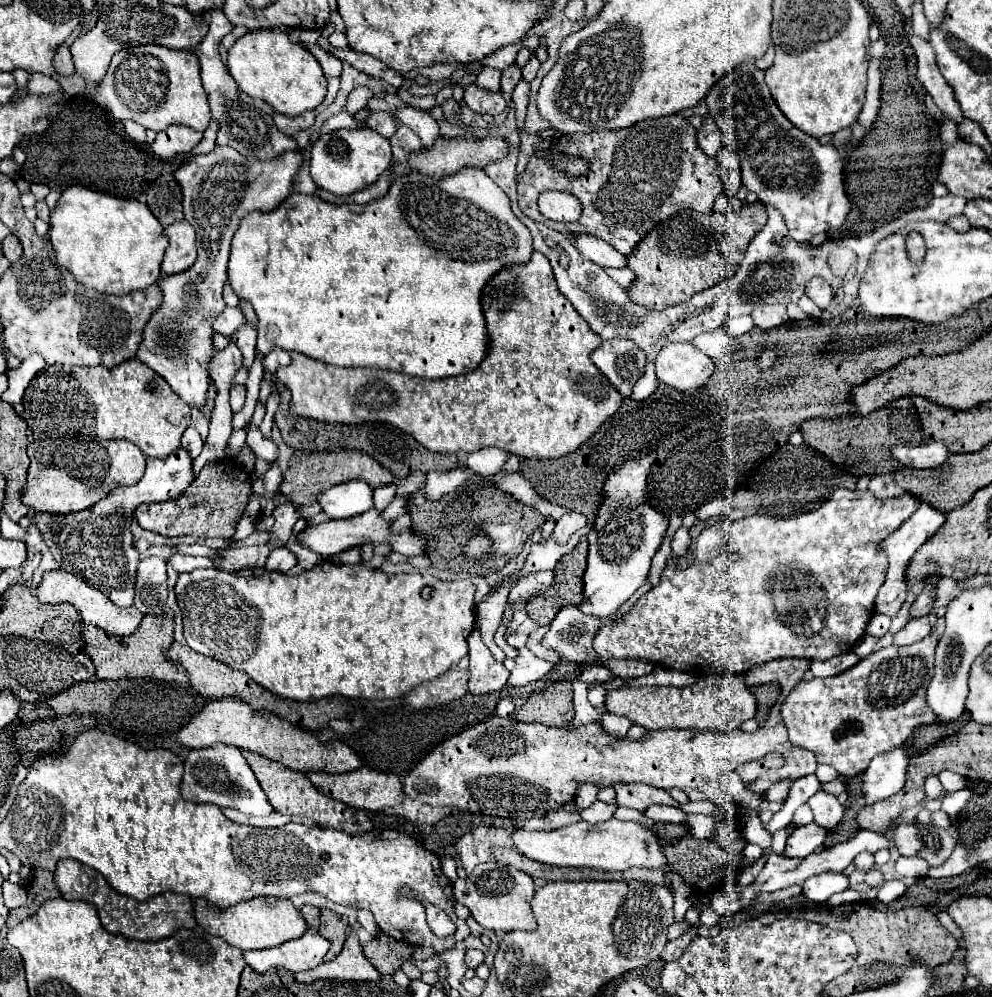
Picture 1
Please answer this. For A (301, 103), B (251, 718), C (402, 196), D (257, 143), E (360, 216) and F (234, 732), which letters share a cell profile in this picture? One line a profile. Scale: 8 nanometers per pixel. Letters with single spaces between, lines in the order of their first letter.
A
B F
C E
D

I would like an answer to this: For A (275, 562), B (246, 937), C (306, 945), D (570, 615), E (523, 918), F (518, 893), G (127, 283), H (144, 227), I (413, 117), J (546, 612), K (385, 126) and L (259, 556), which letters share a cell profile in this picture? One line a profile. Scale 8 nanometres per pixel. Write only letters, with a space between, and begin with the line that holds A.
A
B
C
D
E F
G H
I
J
K
L

